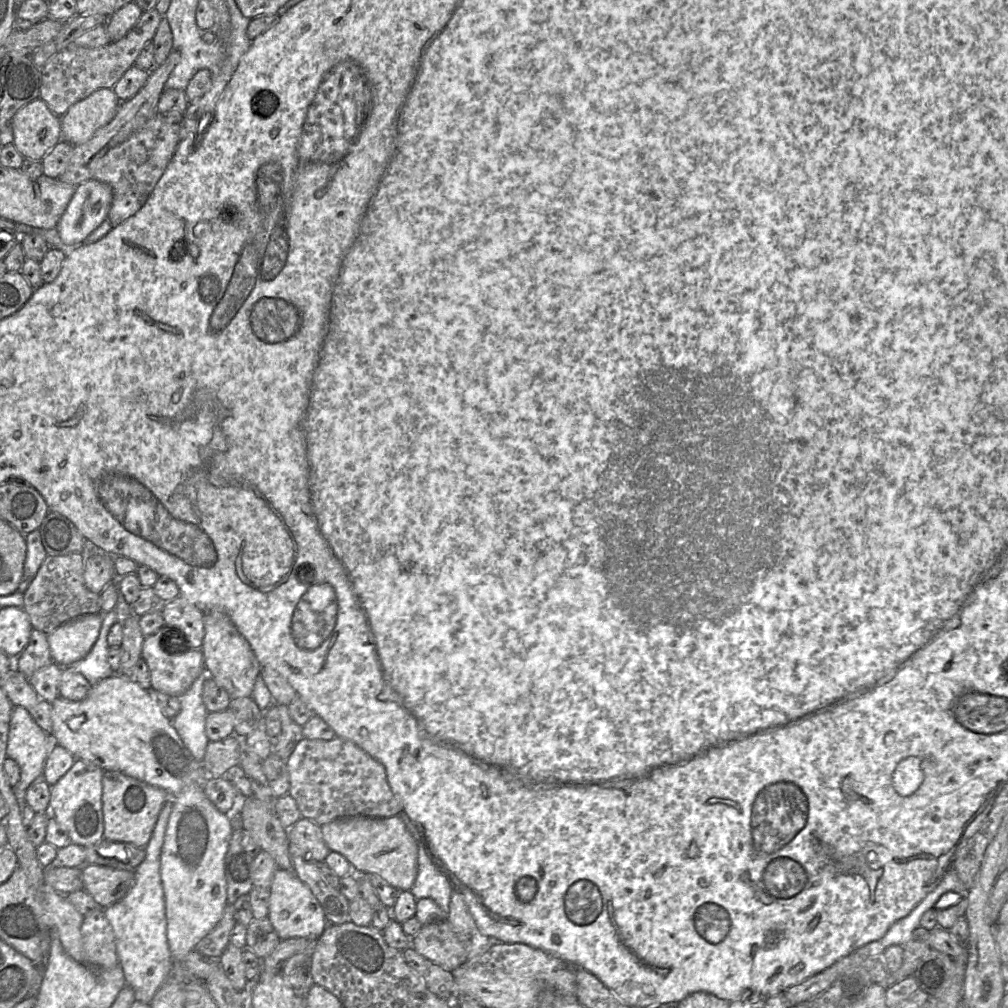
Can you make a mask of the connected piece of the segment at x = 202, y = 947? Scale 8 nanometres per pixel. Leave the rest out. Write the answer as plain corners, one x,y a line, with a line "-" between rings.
227,904
220,921
196,944
193,951
219,959
227,948
231,932
237,923
236,912
233,904

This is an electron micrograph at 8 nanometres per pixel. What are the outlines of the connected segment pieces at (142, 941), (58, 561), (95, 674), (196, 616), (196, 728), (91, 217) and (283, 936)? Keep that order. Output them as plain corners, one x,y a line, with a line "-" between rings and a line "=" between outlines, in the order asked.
173,799
166,801
158,816
152,836
144,848
145,859
134,870
135,883
120,901
104,908
115,937
116,953
126,984
135,994
135,1001
150,1004
155,993
170,977
173,965
168,941
165,897
160,876
162,846
=
84,553
47,556
28,588
23,592
23,610
33,630
50,634
69,621
101,612
100,595
90,591
84,581
=
114,609
103,614
103,621
100,633
89,654
80,661
77,661
63,669
74,670
81,673
91,685
95,685
102,679
115,674
107,661
107,653
110,646
107,643
107,636
110,628
118,621
=
178,596
166,602
161,613
166,626
185,635
183,646
202,650
205,614
201,610
=
204,672
185,693
178,697
180,711
170,720
186,748
198,761
203,761
206,747
210,742
205,730
208,711
202,699
206,677
209,676
=
92,178
77,185
55,228
63,247
82,244
107,218
112,199
112,188
106,183
=
278,869
270,887
268,919
281,941
291,938
306,938
317,941
328,922
323,908
311,889
303,883
293,870

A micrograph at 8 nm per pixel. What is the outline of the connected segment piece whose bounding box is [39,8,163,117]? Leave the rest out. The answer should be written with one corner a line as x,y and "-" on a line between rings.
155,9
143,12
135,26
120,40
97,48
84,48
70,43
54,54
40,72
40,98
58,117
62,117
74,103
101,88
111,88
133,65
146,43
151,42
162,15

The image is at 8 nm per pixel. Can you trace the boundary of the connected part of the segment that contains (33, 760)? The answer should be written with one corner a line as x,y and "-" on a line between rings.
21,706
13,707
9,724
6,755
16,761
20,768
20,779
12,789
21,808
27,805
25,795
29,786
34,781
43,778
44,765
54,744
56,743
51,736
34,721
25,708

